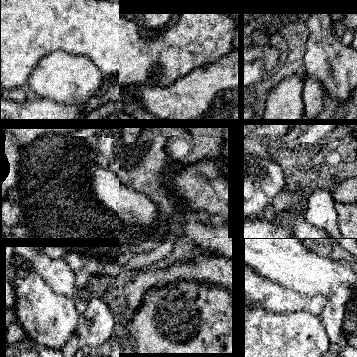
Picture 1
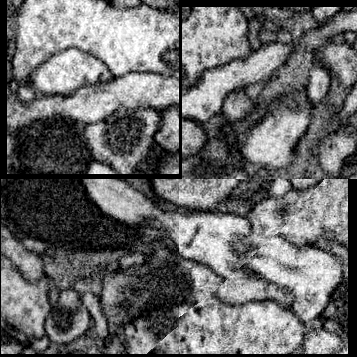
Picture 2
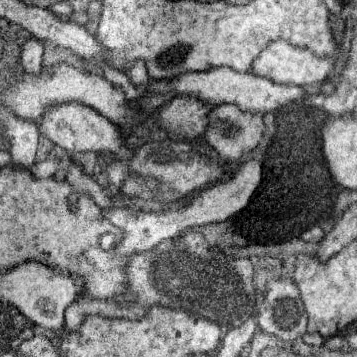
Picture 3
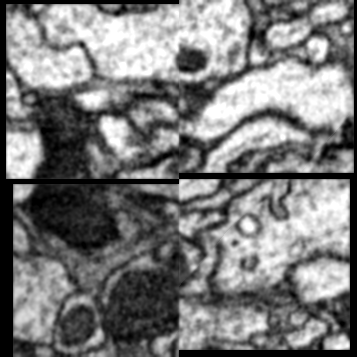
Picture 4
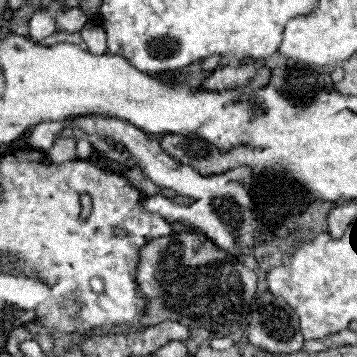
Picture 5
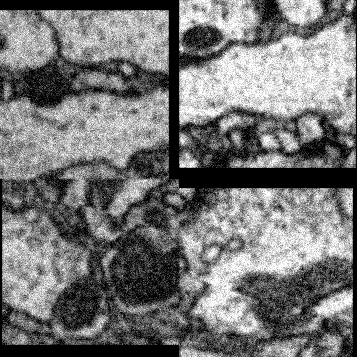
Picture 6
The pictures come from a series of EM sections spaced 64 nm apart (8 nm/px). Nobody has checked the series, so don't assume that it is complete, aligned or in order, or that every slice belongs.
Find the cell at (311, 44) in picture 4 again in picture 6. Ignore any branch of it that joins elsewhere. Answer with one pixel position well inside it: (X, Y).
(304, 8)

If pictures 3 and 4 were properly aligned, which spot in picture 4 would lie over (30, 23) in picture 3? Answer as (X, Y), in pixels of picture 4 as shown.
(316, 25)

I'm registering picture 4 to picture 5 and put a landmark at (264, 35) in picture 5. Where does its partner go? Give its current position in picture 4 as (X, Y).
(103, 55)

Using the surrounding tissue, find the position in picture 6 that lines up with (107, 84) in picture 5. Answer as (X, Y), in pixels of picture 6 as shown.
(247, 77)

